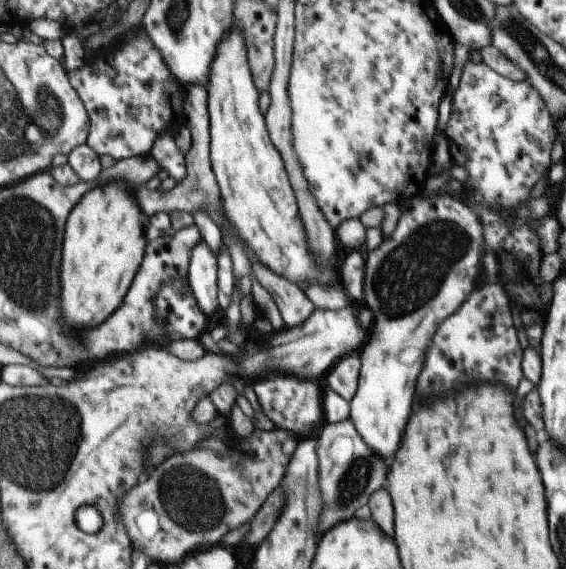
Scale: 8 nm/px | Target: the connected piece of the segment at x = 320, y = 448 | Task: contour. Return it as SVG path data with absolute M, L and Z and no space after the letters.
M349 417L336 423L323 423L316 432L316 441L318 487L323 501L318 527L324 533L336 523L352 518L356 509L367 504L370 494L382 487L387 465L383 462L383 457L374 453L362 441Z

